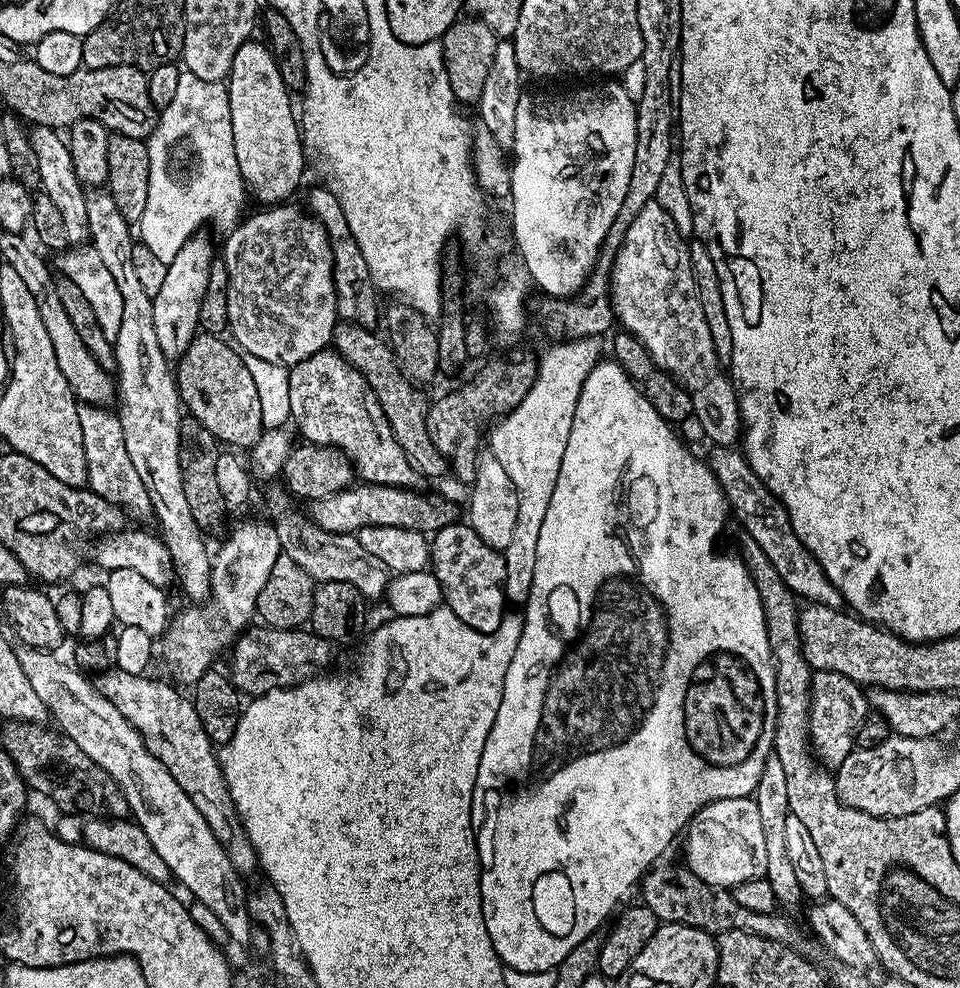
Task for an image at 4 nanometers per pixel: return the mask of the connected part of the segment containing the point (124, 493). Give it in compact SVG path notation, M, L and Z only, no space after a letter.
M81 403L78 423L82 425L82 446L86 450L87 487L94 494L106 498L106 502L114 502L124 509L129 517L137 516L144 520L148 516L149 519L153 515L152 495L148 493L146 482L142 482L142 474L134 466L134 462L130 462L119 415L108 406Z

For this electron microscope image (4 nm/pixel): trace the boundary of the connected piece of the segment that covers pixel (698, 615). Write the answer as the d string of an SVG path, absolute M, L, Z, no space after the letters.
M605 358L604 361L593 363L588 372L586 382L582 382L582 390L578 394L578 406L574 406L574 422L570 426L570 438L566 442L566 454L562 454L562 466L558 474L558 482L554 482L554 494L550 494L550 506L546 506L546 519L542 522L542 531L538 534L538 554L534 562L534 582L530 586L528 603L523 605L522 615L524 629L522 638L518 638L518 650L514 650L514 658L510 658L510 670L506 670L506 682L502 694L502 706L498 706L498 718L494 718L494 726L490 726L490 734L486 738L486 746L482 746L482 762L478 762L478 778L474 782L472 795L472 823L476 829L476 848L480 852L480 897L482 898L482 914L486 922L486 934L490 934L490 942L498 954L500 963L505 968L518 971L550 971L556 969L564 961L566 954L578 946L587 936L597 931L596 927L607 921L617 911L620 899L628 891L639 885L643 875L657 863L656 860L672 844L672 839L688 827L689 820L701 808L722 798L738 798L752 796L760 777L767 756L774 752L776 743L776 664L772 660L770 638L766 634L766 618L762 610L762 598L758 598L758 586L754 586L754 578L750 578L748 568L739 555L723 556L716 552L716 535L730 520L730 509L724 499L724 491L709 470L707 463L700 460L676 437L677 429L654 410L654 406L644 395L641 385L628 377L626 370L618 366L615 360Z

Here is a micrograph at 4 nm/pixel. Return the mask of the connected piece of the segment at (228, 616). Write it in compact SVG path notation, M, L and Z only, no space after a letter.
M262 520L240 523L213 557L211 599L221 613L224 626L218 626L214 620L203 620L198 609L188 608L169 621L167 631L160 638L164 664L173 677L170 678L178 680L179 685L194 686L198 678L213 667L212 662L219 652L233 643L233 634L242 632L251 623L249 620L255 615L258 594L266 586L270 571L282 554L274 525Z

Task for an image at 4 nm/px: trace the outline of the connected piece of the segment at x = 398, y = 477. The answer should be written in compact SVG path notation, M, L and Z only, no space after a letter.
M323 350L315 353L289 367L288 372L291 419L296 420L307 443L340 448L351 460L355 475L363 483L421 487L421 473L413 468L402 446L398 446L374 390L339 352Z

